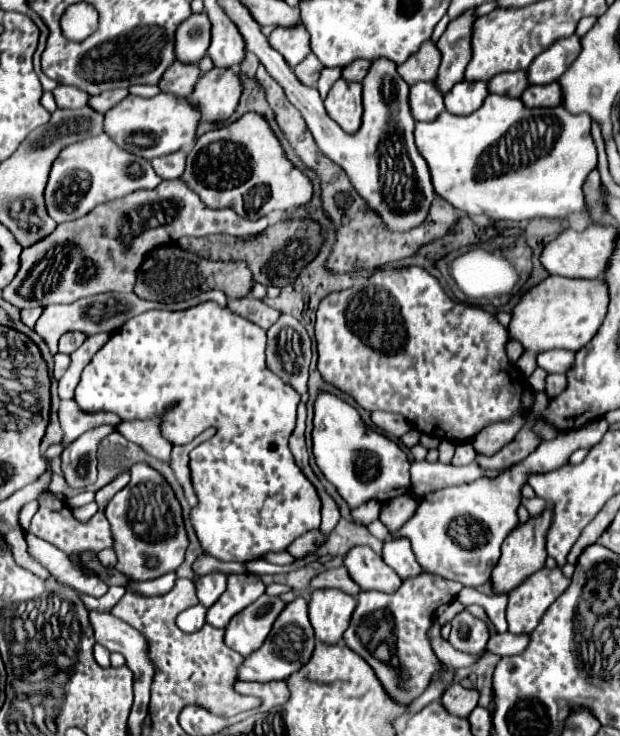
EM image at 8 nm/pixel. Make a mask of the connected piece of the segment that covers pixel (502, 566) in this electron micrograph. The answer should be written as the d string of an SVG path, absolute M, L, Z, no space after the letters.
M548 509L548 511L544 511L542 517L536 517L536 519L532 517L528 523L518 525L510 533L510 537L506 537L506 541L502 543L502 557L492 571L492 591L494 593L502 595L502 593L508 593L508 591L516 589L532 573L536 573L538 569L544 567L546 557L548 557L546 549L544 549L544 543L546 543L546 529L550 527L550 521L552 521L552 511Z

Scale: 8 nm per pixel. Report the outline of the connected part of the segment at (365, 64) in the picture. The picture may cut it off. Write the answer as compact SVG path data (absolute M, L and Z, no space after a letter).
M358 59L358 61L354 61L354 63L350 63L350 65L346 65L346 67L342 69L342 77L344 77L346 81L362 81L362 79L366 77L370 65L372 65L372 61Z

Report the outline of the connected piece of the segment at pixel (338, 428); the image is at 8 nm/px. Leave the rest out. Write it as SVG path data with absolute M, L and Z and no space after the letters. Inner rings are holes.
M320 393L314 403L312 441L316 465L350 509L370 499L384 503L410 493L410 461L406 453L382 433L366 427L358 411L332 393ZM398 489L402 491L398 493Z

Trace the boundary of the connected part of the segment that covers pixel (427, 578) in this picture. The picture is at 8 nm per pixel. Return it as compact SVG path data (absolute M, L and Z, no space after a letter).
M422 573L418 577L406 579L394 595L378 591L362 591L358 595L358 607L352 615L350 627L344 633L344 643L368 661L382 689L386 689L388 697L396 703L408 707L424 693L440 669L440 661L434 655L428 639L428 629L432 627L434 611L440 605L454 601L460 589L462 585L456 581Z

